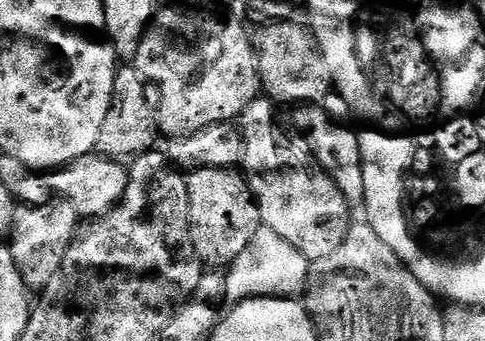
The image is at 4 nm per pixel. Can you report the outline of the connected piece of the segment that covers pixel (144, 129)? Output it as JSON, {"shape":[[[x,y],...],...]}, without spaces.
{"shape":[[[134,64],[119,65],[118,75],[114,81],[114,91],[112,92],[112,104],[108,112],[108,120],[104,120],[104,128],[100,128],[100,140],[98,141],[97,153],[103,158],[112,158],[116,162],[129,163],[135,158],[144,156],[152,149],[155,149],[157,138],[160,138],[158,128],[158,116],[155,103],[146,95],[148,83],[139,67]]]}

